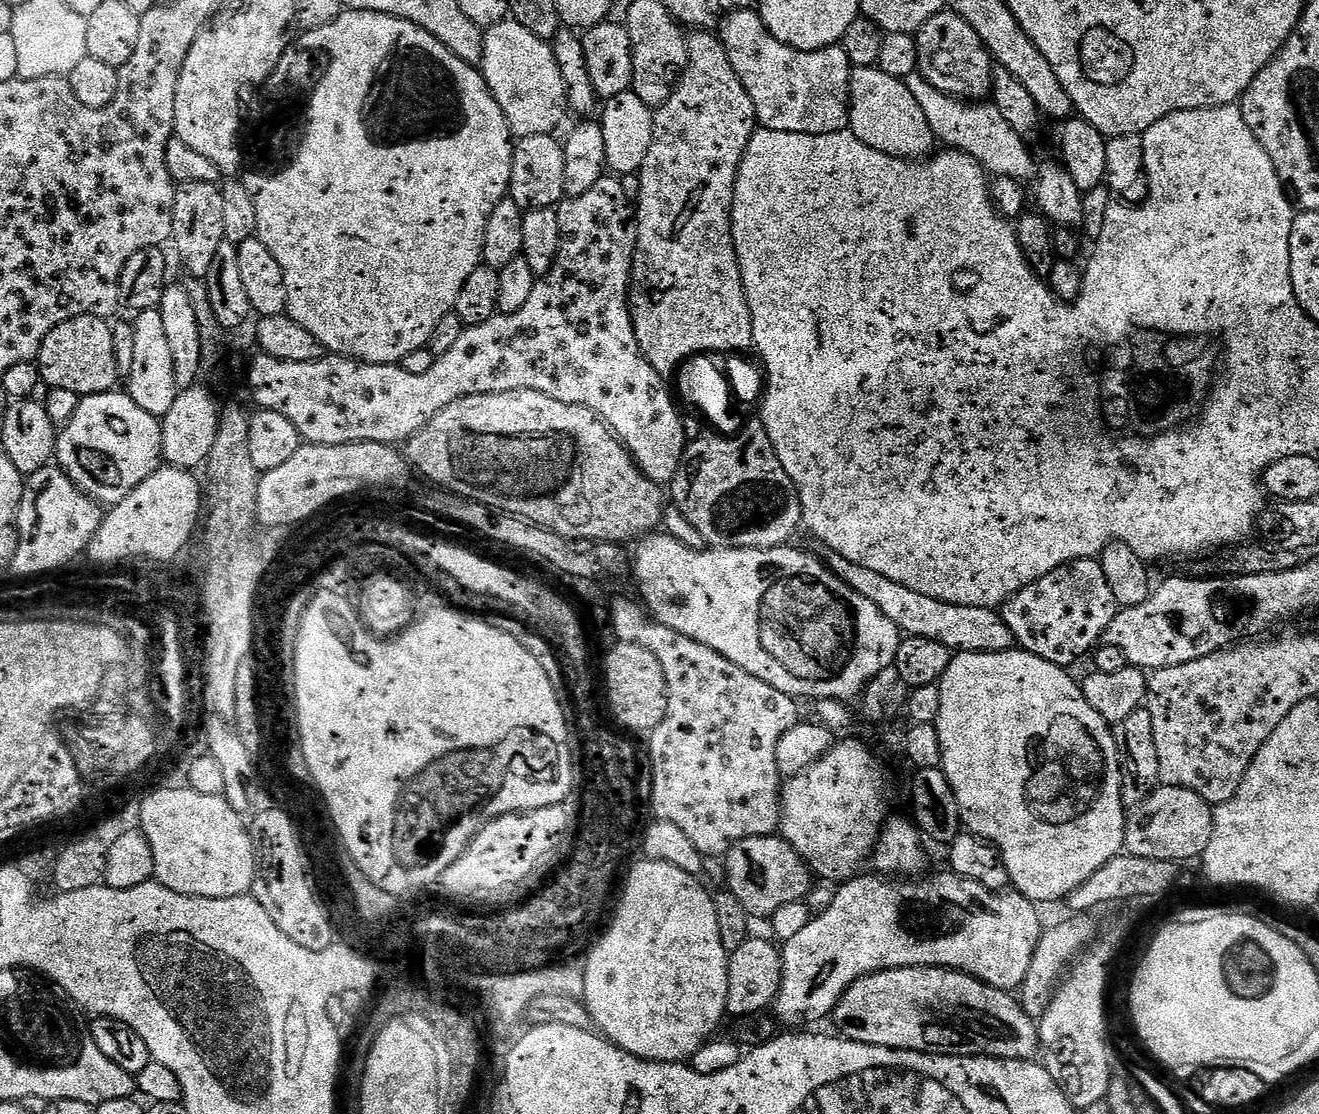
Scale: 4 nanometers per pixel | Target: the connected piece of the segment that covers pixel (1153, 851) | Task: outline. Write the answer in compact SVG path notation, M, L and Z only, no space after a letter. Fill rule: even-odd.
M1173 784L1157 786L1138 806L1127 813L1124 821L1124 847L1142 858L1177 862L1203 857L1212 837L1213 805L1208 804L1194 790Z

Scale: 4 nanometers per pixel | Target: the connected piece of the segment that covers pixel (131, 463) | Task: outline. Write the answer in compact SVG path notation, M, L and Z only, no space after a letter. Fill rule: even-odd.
M124 390L95 392L79 403L68 425L59 429L55 459L80 488L89 487L88 472L92 475L100 483L94 496L101 505L117 504L161 466L164 454L161 421L138 406Z

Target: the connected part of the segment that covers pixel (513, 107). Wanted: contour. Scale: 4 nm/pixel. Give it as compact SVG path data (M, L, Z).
M511 18L491 25L484 33L482 71L488 89L494 94L498 106L502 106L513 137L557 131L555 128L566 113L566 89L549 41L538 38Z

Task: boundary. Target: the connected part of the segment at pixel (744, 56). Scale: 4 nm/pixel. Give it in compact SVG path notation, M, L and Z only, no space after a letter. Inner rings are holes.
M729 11L728 21L718 28L734 74L746 86L759 127L783 132L824 134L839 132L849 123L848 106L853 64L843 43L814 50L798 50L780 42L762 22L759 11Z

